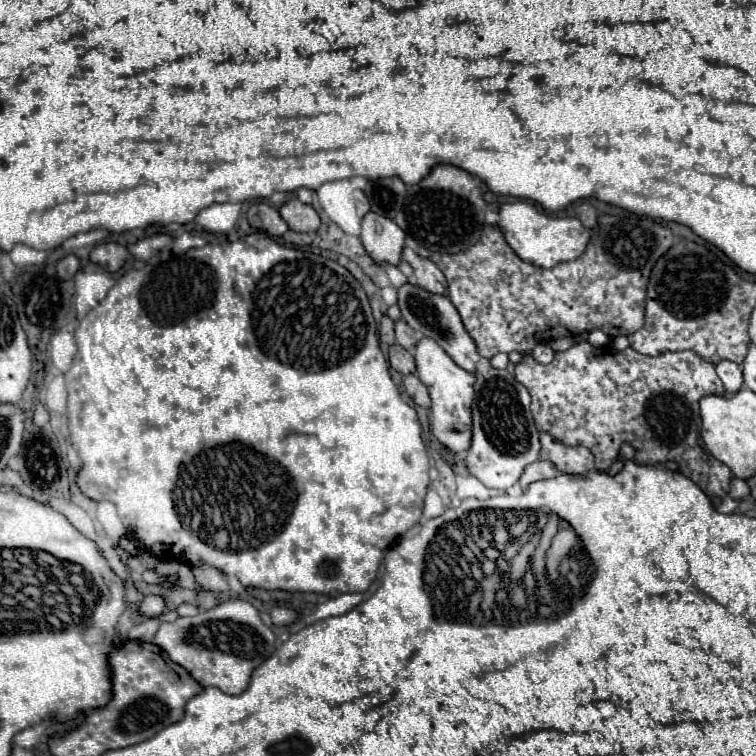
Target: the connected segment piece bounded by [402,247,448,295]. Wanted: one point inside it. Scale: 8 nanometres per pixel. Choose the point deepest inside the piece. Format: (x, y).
(428, 277)

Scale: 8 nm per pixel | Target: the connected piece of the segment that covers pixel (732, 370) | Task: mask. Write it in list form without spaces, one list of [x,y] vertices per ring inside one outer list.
[[[722,361],[722,363],[716,365],[716,373],[722,379],[726,393],[734,395],[734,393],[738,393],[742,389],[742,371],[740,371],[740,367],[736,363]]]

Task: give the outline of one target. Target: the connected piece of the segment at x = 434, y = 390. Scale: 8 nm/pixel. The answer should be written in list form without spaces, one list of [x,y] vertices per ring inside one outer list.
[[[424,337],[414,351],[416,357],[416,369],[418,369],[418,379],[428,387],[430,399],[432,399],[432,417],[430,417],[430,429],[432,435],[452,453],[462,453],[470,449],[472,441],[472,413],[470,405],[474,399],[474,381],[476,377],[464,369],[460,369],[448,355],[446,351],[434,341]]]

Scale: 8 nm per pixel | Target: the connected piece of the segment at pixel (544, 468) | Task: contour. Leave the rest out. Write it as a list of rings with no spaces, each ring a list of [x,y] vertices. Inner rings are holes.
[[[536,461],[536,463],[532,463],[532,465],[528,465],[524,469],[524,475],[520,477],[520,487],[528,489],[530,483],[542,481],[542,479],[552,479],[556,475],[558,475],[558,471],[556,471],[556,467],[552,467],[552,463],[548,463],[548,461]]]

